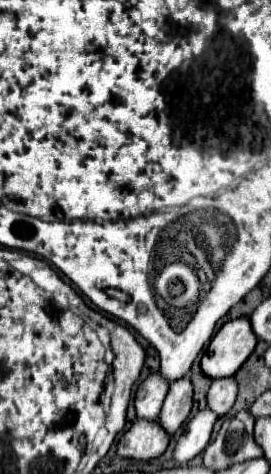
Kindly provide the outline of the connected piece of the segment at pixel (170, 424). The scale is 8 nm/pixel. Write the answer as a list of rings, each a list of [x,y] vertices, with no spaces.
[[[188,376],[178,378],[174,384],[170,384],[170,392],[164,400],[162,412],[160,412],[160,424],[168,434],[174,434],[184,420],[188,418],[192,410],[192,396],[194,396],[194,386]]]

